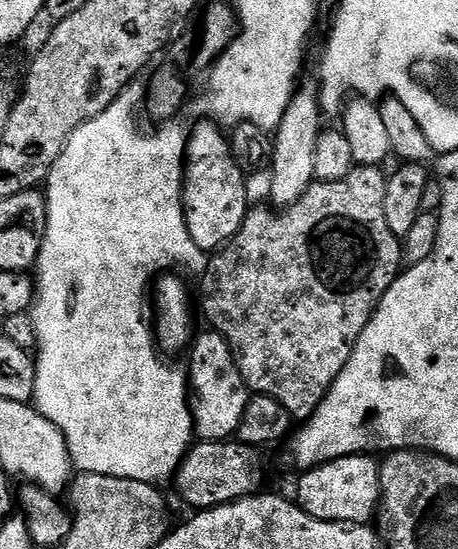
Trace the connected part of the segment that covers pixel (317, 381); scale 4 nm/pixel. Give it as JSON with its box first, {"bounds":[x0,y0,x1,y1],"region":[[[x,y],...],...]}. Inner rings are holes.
{"bounds":[200,166,403,422],"region":[[[355,166],[351,174],[347,174],[347,178],[339,182],[310,184],[308,190],[284,210],[274,210],[269,206],[254,207],[245,215],[243,226],[235,234],[235,238],[208,257],[205,271],[200,277],[201,308],[209,319],[208,327],[218,332],[231,346],[233,357],[239,366],[239,374],[250,393],[275,398],[275,402],[287,409],[294,421],[304,422],[315,414],[315,410],[321,405],[321,399],[329,393],[343,366],[347,366],[355,350],[355,342],[359,342],[363,330],[367,330],[367,322],[371,322],[375,310],[381,305],[383,294],[391,290],[403,271],[402,241],[391,234],[391,226],[387,226],[387,213],[383,210],[383,198],[387,198],[387,176],[381,172],[380,167]]]}

